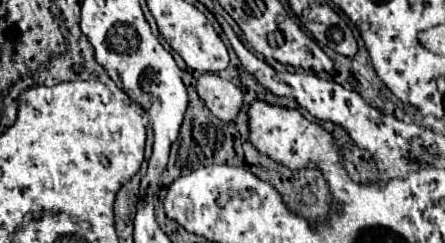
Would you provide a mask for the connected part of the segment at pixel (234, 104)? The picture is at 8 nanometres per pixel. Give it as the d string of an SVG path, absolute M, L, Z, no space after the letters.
M202 74L198 78L196 90L208 110L222 122L232 122L244 106L242 90L218 74Z

